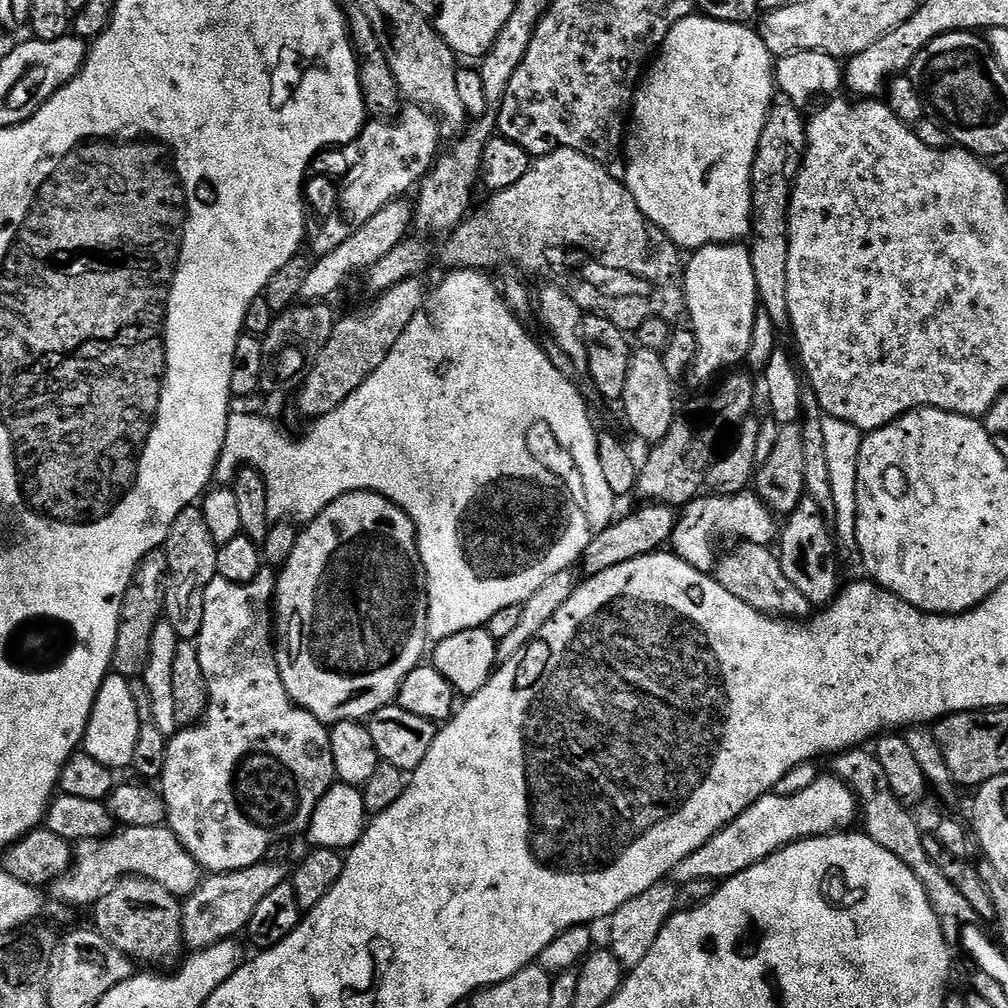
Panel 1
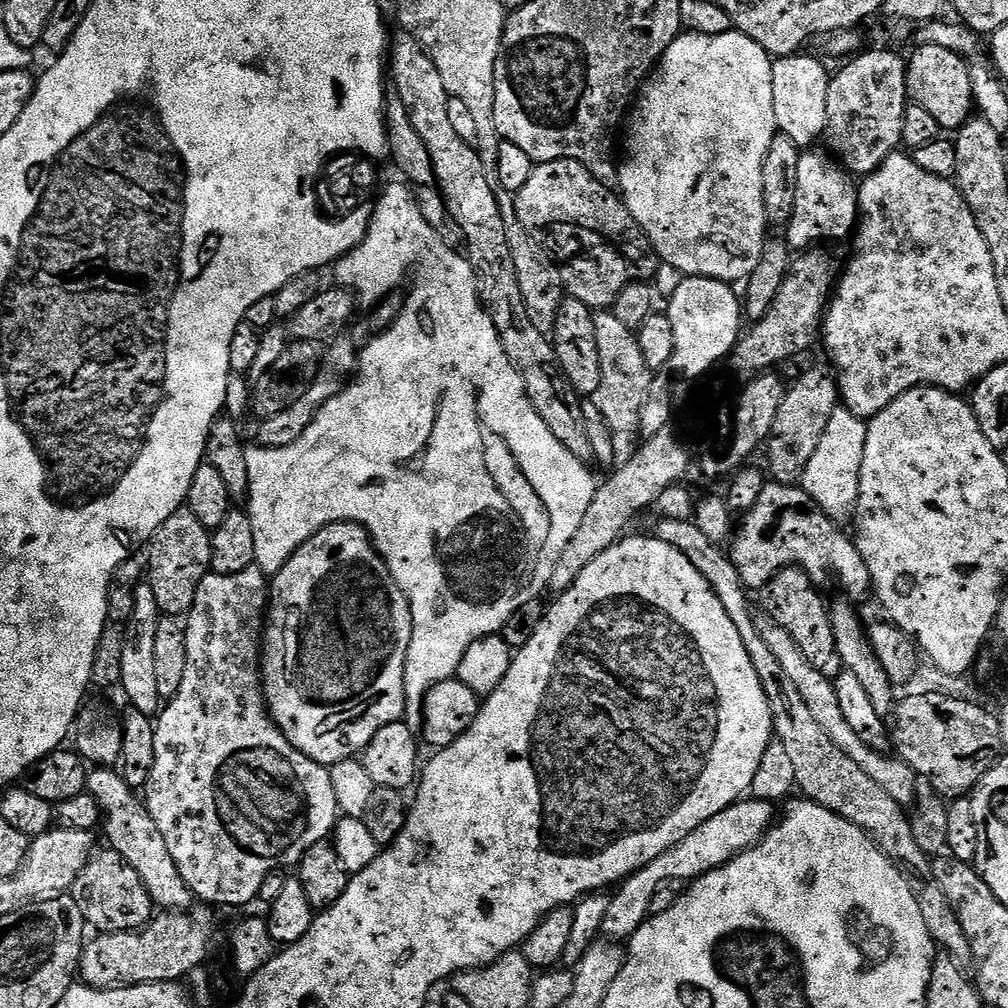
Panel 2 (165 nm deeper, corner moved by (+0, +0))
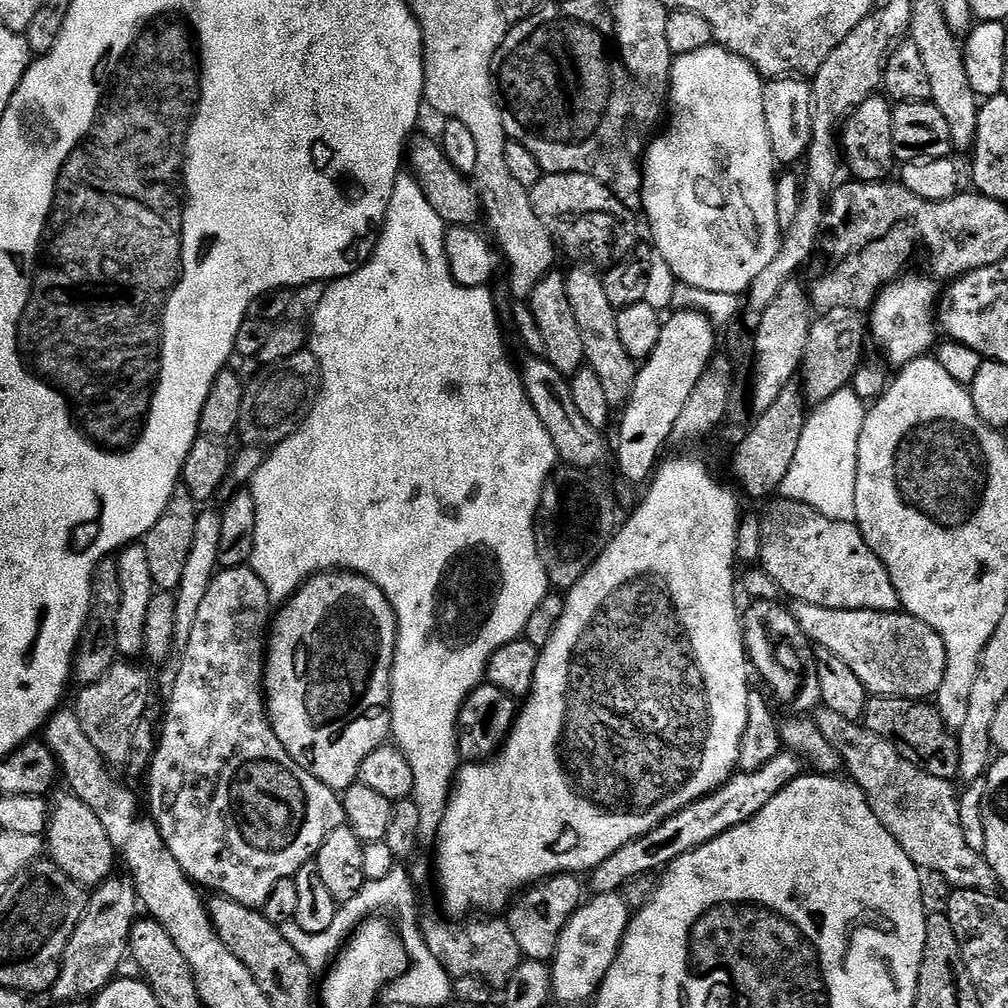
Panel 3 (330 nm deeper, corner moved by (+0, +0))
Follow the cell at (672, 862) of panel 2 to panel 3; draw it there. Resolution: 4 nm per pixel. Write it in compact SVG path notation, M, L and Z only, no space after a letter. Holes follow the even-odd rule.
M608 896L591 897L592 904L583 903L571 916L570 922L559 935L556 952L550 962L552 992L555 999L562 1002L580 1002L593 997L613 965L617 951L624 940L629 917L625 905L618 905L617 910L608 905Z

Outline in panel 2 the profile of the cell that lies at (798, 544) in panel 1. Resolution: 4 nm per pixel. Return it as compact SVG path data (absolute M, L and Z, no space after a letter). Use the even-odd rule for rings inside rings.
M801 567L784 568L766 586L768 608L777 625L791 633L803 654L814 666L824 666L834 660L836 643L832 629L832 614L829 601L816 589L811 575Z

